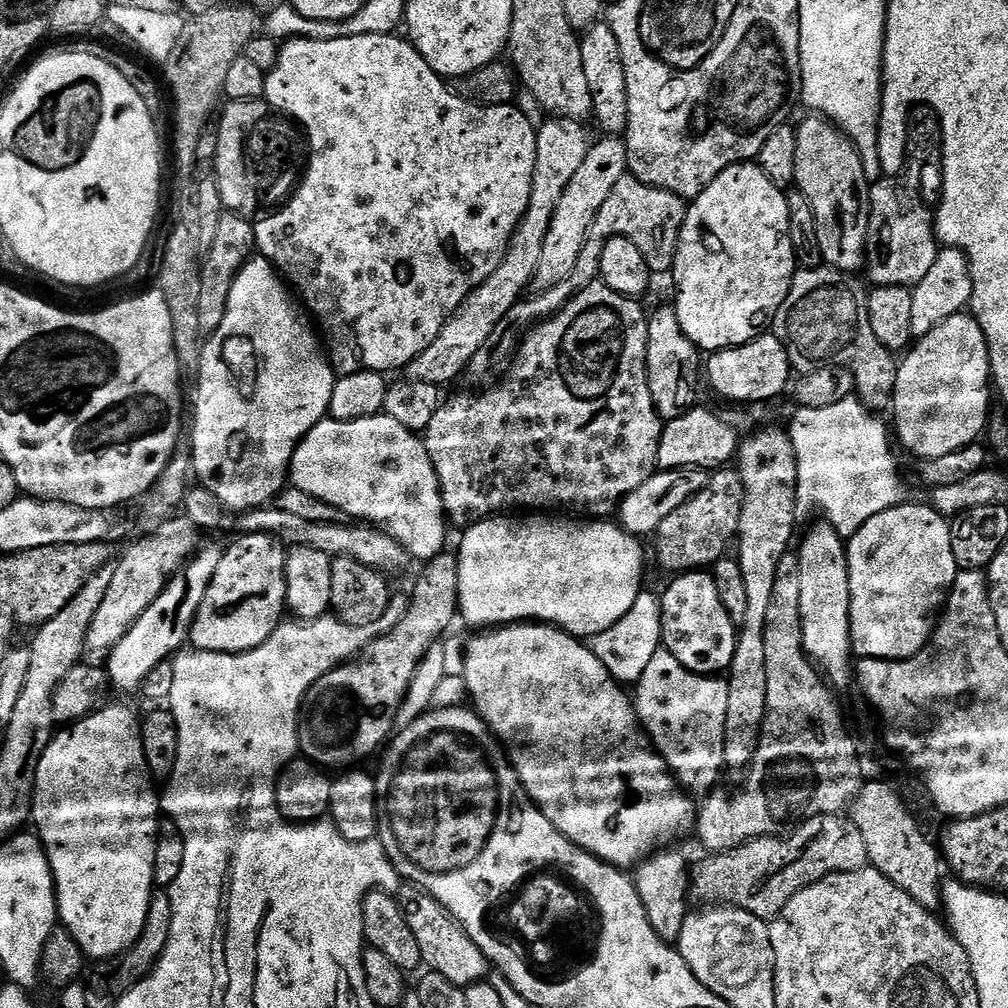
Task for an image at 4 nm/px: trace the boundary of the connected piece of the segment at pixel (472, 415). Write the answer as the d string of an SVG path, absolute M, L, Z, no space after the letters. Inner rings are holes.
M593 282L572 298L560 312L554 313L547 320L540 321L525 335L510 367L507 369L500 388L485 387L477 396L456 396L453 400L445 399L440 409L430 418L430 426L422 439L424 448L440 483L440 498L449 521L457 524L460 530L490 516L512 514L517 510L531 510L536 514L548 514L551 508L569 508L572 514L587 514L592 518L608 518L617 511L620 501L625 500L642 482L649 480L657 471L658 442L662 431L662 421L654 402L650 398L648 371L646 370L646 334L648 316L639 308L635 299L610 290L603 282Z

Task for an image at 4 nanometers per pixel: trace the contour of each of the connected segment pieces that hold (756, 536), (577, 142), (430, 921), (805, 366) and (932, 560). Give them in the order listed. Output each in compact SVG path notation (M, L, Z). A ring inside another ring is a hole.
M772 428L769 432L756 432L752 437L745 439L738 449L738 471L740 473L740 481L744 487L744 501L742 502L742 514L740 515L740 531L738 533L738 545L740 544L740 553L738 559L742 566L742 579L746 585L746 614L738 621L739 631L736 634L736 649L734 650L734 658L730 662L726 673L728 681L728 693L726 694L726 730L724 731L724 766L725 769L743 773L748 765L752 763L756 747L760 741L760 734L764 727L764 715L766 714L766 638L764 630L766 628L766 613L770 610L770 598L774 592L774 582L777 578L777 570L780 560L783 556L789 555L790 548L788 543L792 540L792 535L796 532L796 519L798 513L796 511L796 455L794 454L794 446L792 445L792 437L787 431L779 432L778 429Z
M548 118L536 128L536 161L532 175L530 202L526 214L520 219L519 226L514 230L512 241L508 243L507 254L502 258L498 270L494 270L494 274L490 274L490 278L486 278L486 282L482 282L482 286L475 288L458 306L458 310L454 310L452 317L442 326L438 338L434 338L434 342L430 342L430 346L426 350L422 350L422 354L418 354L418 358L414 358L408 363L407 379L430 382L437 386L445 386L444 384L458 379L459 376L461 379L465 375L468 363L474 358L474 354L478 354L478 350L482 350L482 346L486 346L486 338L490 338L490 334L494 334L494 326L498 326L498 322L502 322L502 318L506 318L506 314L510 314L513 306L520 303L522 297L527 293L524 291L527 290L528 283L531 285L536 273L540 271L542 246L546 230L558 204L558 198L562 196L562 190L566 190L566 186L570 186L570 178L574 178L578 166L582 166L582 162L586 162L590 139L588 140L587 134L584 133L584 127L585 125L580 122Z
M427 894L419 898L421 900L412 909L407 909L406 915L410 922L410 930L414 930L414 938L418 938L418 950L422 950L424 964L459 988L465 989L470 984L481 983L490 972L486 954L478 950L476 943L465 934L463 928L437 900Z
M827 266L805 268L797 271L792 277L790 290L774 317L774 324L776 323L774 334L782 342L788 360L797 373L810 372L814 368L845 368L856 380L854 392L860 403L873 413L879 414L883 408L885 411L892 403L898 360L881 344L869 343L866 339L867 310L868 292L856 281L856 278Z
M905 502L890 510L882 510L878 514L874 514L874 518L865 522L847 541L848 573L850 574L850 638L852 639L853 653L857 657L869 660L908 660L914 654L921 652L932 636L932 630L936 627L937 619L944 607L944 601L948 599L948 592L954 586L954 578L958 569L952 545L952 525L935 508L927 503L924 504Z

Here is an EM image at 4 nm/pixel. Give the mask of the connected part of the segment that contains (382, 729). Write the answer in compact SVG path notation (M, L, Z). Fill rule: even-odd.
M445 550L423 561L424 569L416 580L412 600L410 596L404 611L399 613L400 621L385 636L377 640L375 637L355 662L330 670L308 691L300 718L303 759L324 770L348 770L385 747L397 727L400 707L424 655L448 632L452 619L457 619L460 603L456 593L456 557L455 551Z

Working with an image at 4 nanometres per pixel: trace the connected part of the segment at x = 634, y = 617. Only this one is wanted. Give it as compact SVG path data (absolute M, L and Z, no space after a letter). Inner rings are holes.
M641 591L640 597L626 610L626 614L610 630L602 630L602 634L591 637L592 652L606 666L606 670L621 686L634 686L642 678L650 658L661 651L662 641L662 610L660 609L660 596L657 593Z

